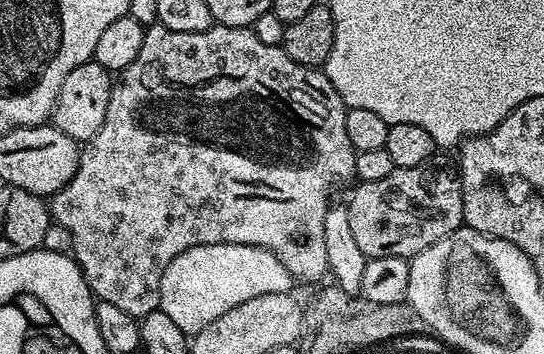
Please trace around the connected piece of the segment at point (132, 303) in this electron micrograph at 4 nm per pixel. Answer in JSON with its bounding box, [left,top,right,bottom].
[48,24,356,319]

